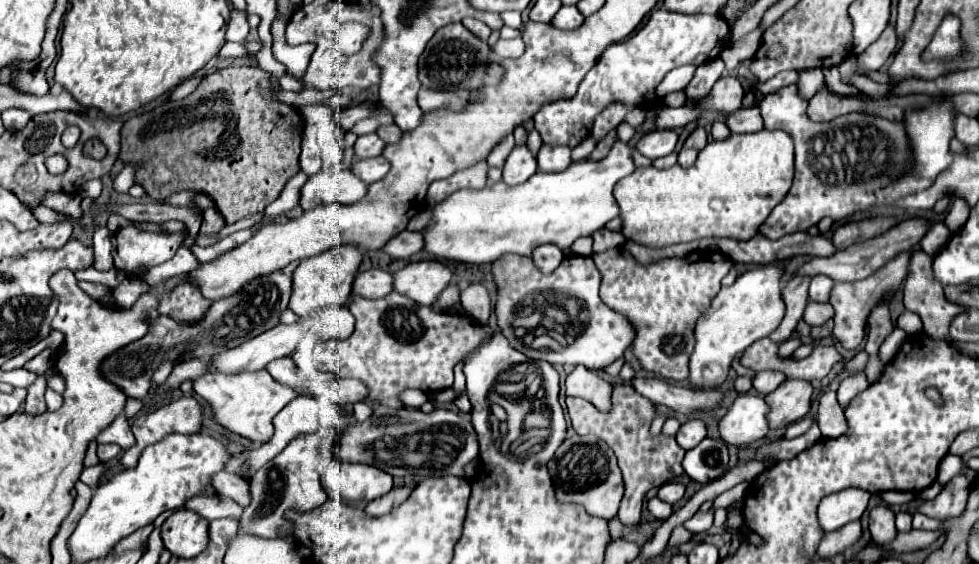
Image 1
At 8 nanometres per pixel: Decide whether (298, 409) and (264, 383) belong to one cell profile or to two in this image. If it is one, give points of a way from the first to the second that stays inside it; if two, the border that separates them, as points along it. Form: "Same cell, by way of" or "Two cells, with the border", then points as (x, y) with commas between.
Two cells, with the border (254, 445), (267, 443), (274, 436), (274, 417), (276, 417), (276, 415), (287, 404), (290, 404), (297, 397), (298, 393)

